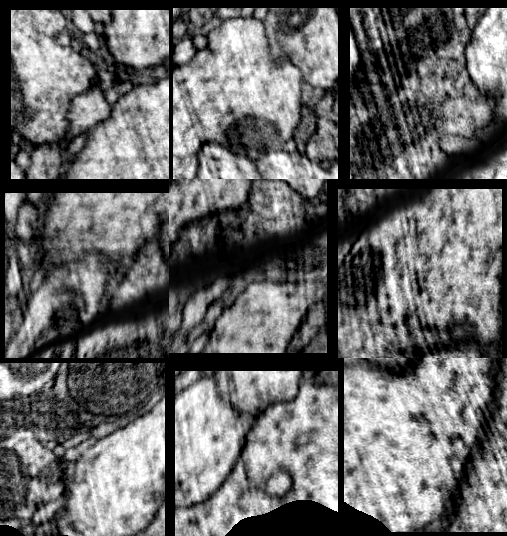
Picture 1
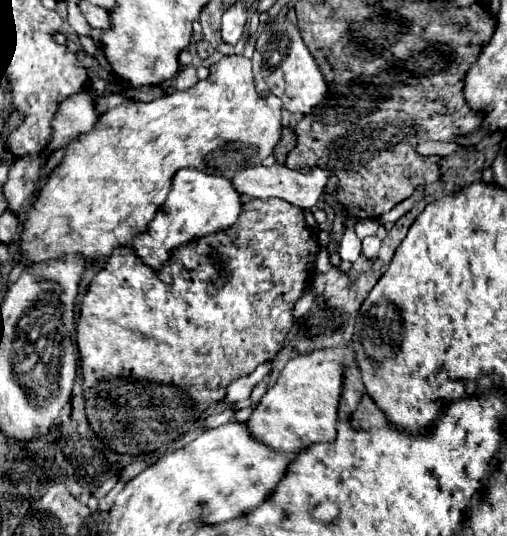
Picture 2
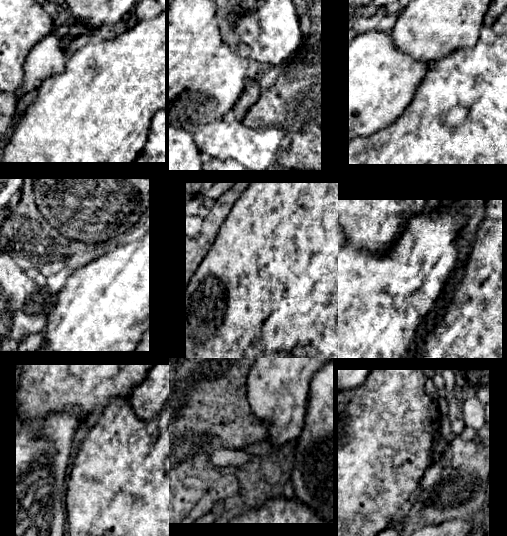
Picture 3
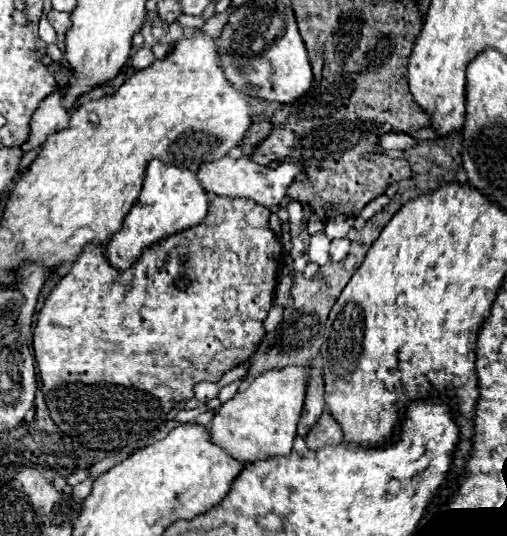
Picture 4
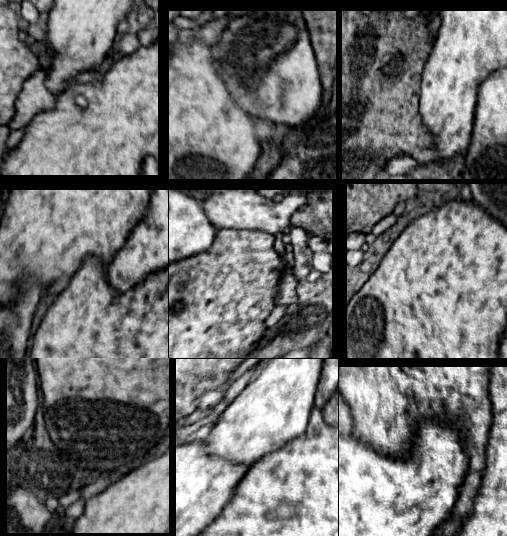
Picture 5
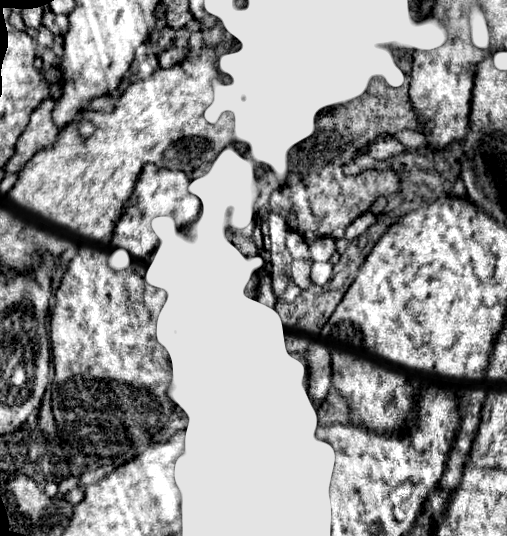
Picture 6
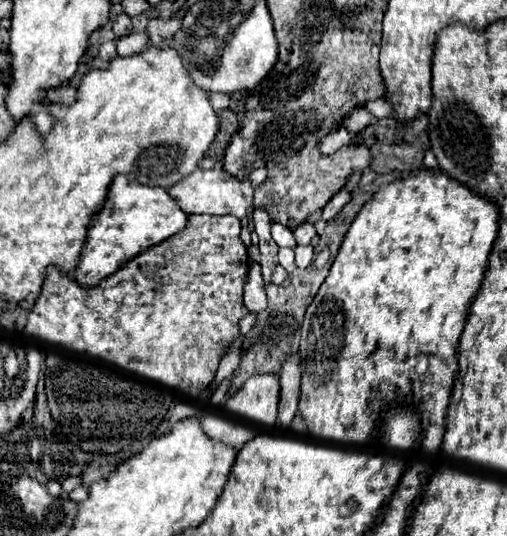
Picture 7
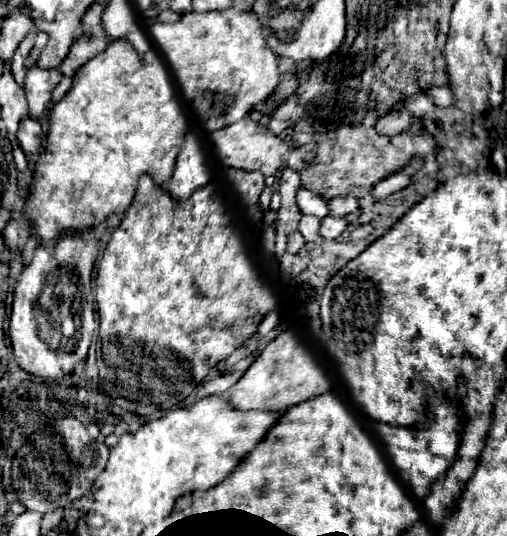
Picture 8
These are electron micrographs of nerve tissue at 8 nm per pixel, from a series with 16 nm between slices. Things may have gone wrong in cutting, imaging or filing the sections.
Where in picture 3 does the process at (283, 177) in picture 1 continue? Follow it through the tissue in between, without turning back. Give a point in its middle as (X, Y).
(222, 140)

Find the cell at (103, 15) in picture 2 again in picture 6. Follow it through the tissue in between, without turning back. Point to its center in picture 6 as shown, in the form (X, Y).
(58, 25)

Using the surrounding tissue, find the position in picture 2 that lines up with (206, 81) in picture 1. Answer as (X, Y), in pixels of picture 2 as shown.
(200, 109)

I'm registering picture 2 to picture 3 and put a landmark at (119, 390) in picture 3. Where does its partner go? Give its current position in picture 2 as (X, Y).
(121, 242)

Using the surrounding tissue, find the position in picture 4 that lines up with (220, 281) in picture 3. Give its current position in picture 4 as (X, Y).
(360, 308)

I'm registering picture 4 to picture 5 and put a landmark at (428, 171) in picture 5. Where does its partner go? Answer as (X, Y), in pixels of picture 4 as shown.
(425, 149)

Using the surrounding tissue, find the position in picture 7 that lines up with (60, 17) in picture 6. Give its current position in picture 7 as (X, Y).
(5, 1)

